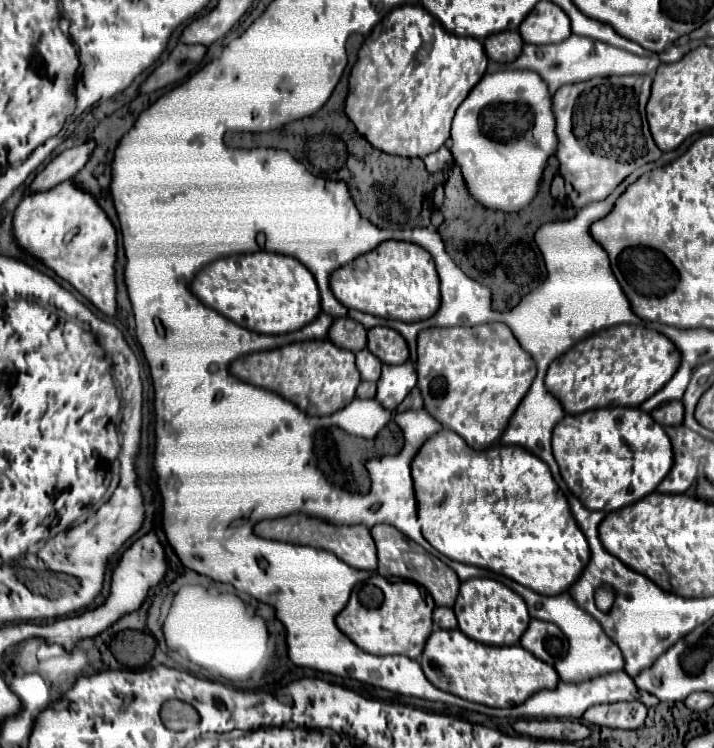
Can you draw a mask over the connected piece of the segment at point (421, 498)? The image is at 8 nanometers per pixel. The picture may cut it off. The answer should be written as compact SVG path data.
M441 430L437 434L433 434L421 448L419 452L415 454L413 462L411 462L411 474L413 474L413 488L415 488L415 500L417 500L417 518L419 518L419 524L421 524L421 534L423 538L435 548L439 550L441 554L445 554L447 558L451 560L457 560L457 562L463 562L463 564L473 564L473 566L481 566L481 568L489 568L493 572L499 572L527 588L531 588L533 592L539 592L539 594L545 594L545 596L555 596L559 592L565 592L569 590L569 586L581 576L583 568L587 566L589 562L589 544L583 536L583 532L579 530L577 522L573 520L571 512L569 512L569 504L563 496L563 492L559 490L559 486L555 484L547 464L543 464L543 460L539 460L535 454L527 452L525 448L519 448L519 446L509 446L509 444L495 444L495 446L489 446L485 450L473 450L465 444L463 438L459 438L459 434L451 432L451 430Z

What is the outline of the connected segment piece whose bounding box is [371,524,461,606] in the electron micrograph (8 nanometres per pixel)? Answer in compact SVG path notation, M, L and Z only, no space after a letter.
M377 524L377 526L371 528L371 536L377 544L377 558L379 558L377 574L381 574L385 578L407 578L411 582L425 586L431 592L437 606L453 606L455 604L461 580L445 562L441 562L439 558L429 554L427 550L419 548L419 544L409 540L405 534L401 534L393 526Z

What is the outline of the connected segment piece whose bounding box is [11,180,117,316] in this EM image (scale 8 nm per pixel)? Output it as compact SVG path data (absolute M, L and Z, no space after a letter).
M71 180L51 188L49 192L39 192L21 200L13 214L13 230L11 230L19 248L23 248L29 256L41 260L47 268L51 268L59 278L69 282L77 292L81 292L99 312L105 316L115 316L115 252L117 252L117 234L105 212L99 208L95 198L81 188L77 188Z

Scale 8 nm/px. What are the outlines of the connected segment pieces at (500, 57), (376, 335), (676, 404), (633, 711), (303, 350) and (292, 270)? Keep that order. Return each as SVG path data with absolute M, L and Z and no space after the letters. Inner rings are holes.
M507 30L507 32L487 36L483 40L483 46L485 46L489 60L499 62L499 64L511 64L519 56L519 52L523 48L523 40L521 40L519 32Z
M375 326L367 330L367 348L383 364L403 364L409 358L409 348L403 336L387 326Z
M673 400L673 402L667 402L659 408L655 408L651 412L653 420L661 426L675 426L675 424L681 424L683 422L683 404L679 400Z
M633 700L633 702L599 704L595 708L589 708L583 714L583 722L607 726L607 728L633 730L645 722L645 716L647 716L647 708L639 700Z
M305 340L247 356L253 358L241 356L229 364L229 372L235 378L277 392L309 416L327 416L345 408L355 398L355 390L361 382L353 352L337 348L329 340Z
M265 250L219 258L191 282L191 292L201 304L259 334L285 334L313 322L321 312L321 298L313 274L295 258Z

